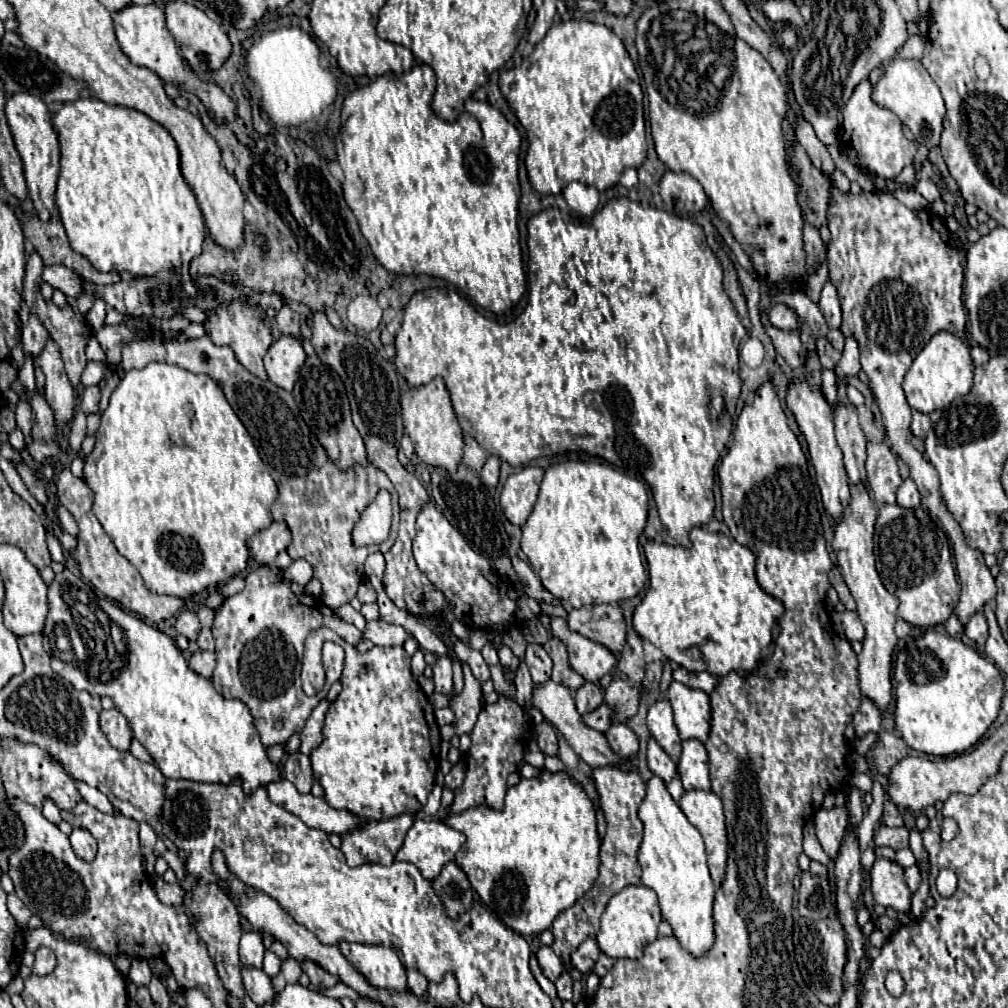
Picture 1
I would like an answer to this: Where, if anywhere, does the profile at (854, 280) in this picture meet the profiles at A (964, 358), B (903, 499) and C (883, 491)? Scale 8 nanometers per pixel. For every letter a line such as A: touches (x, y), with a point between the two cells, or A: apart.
A: touches (915, 357)
B: touches (917, 488)
C: touches (891, 449)

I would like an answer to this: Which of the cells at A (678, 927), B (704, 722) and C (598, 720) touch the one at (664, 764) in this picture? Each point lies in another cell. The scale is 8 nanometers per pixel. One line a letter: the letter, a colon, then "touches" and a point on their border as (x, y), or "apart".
A: touches (660, 778)
B: apart
C: apart

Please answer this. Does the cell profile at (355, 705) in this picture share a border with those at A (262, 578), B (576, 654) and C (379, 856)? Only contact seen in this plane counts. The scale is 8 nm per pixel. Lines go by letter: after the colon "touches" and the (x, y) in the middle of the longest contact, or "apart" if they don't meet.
A: touches (317, 629)
B: apart
C: touches (391, 817)

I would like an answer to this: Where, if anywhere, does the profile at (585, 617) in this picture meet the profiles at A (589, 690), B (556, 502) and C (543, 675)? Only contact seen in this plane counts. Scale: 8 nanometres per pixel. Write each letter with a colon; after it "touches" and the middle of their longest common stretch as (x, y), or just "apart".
A: apart
B: touches (596, 604)
C: apart

